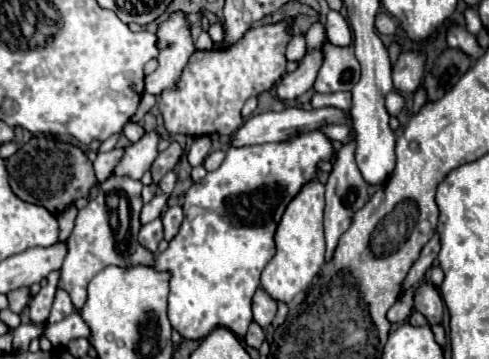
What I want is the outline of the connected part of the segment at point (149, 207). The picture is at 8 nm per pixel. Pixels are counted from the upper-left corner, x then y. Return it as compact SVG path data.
M157 194L151 202L147 202L143 206L143 210L141 210L141 216L139 216L141 224L149 224L151 220L159 218L161 212L163 212L163 208L165 208L165 204L167 204L167 196L163 196L163 194Z

